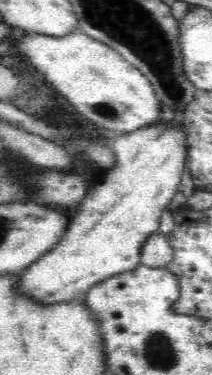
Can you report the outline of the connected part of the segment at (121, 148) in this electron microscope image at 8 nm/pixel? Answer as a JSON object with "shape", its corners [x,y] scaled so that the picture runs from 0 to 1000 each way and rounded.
{"shape":[[[745,320],[698,341],[575,355],[519,392],[538,403],[538,437],[505,451],[500,467],[458,493],[420,501],[363,565],[340,573],[302,629],[255,661],[104,725],[90,773],[203,816],[330,800],[392,803],[425,768],[453,757],[642,717],[665,704],[670,656],[708,629],[750,619],[755,576],[849,496],[849,472],[887,416],[882,352],[863,325],[830,333],[821,325],[788,331]]]}

